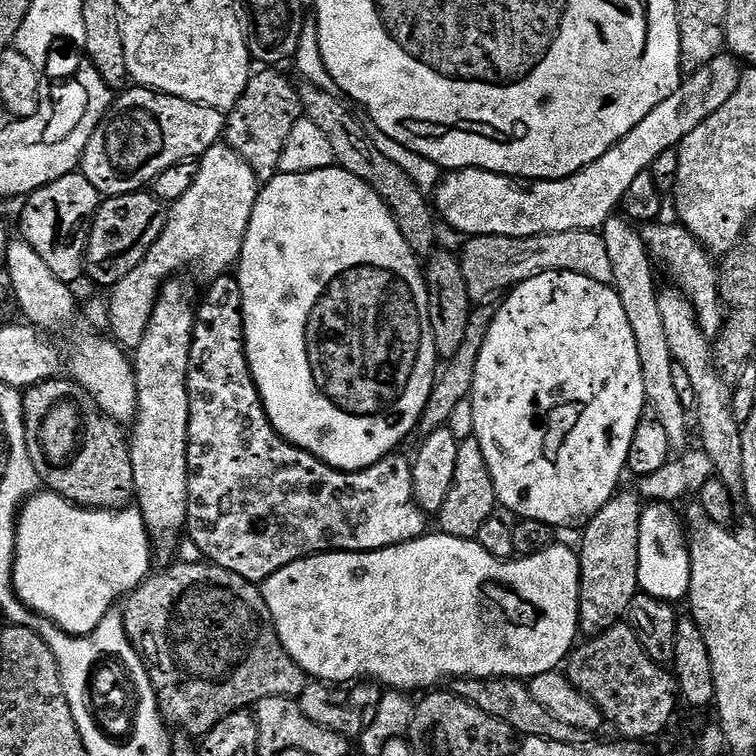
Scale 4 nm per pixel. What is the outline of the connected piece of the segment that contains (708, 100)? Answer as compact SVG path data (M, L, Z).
M731 54L715 56L706 66L695 69L691 74L685 75L680 85L666 98L666 102L658 102L630 134L626 134L617 144L602 158L587 164L581 172L573 176L567 176L561 180L534 180L525 182L519 178L503 176L497 172L487 172L481 168L458 168L449 171L436 186L434 193L434 208L452 226L456 232L465 232L465 237L473 236L505 236L506 238L530 238L542 234L554 234L555 232L569 232L570 230L593 230L603 229L604 224L617 209L620 208L622 198L630 187L630 182L638 178L638 174L649 171L658 158L658 154L666 154L679 148L681 142L690 134L690 130L706 122L714 110L722 110L738 88L741 61Z

